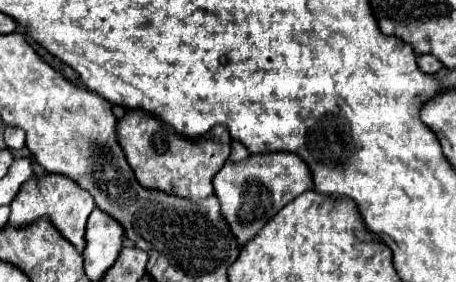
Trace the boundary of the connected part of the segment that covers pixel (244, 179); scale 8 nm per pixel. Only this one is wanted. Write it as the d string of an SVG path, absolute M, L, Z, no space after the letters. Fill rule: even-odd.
M265 153L251 155L245 161L227 161L213 179L215 195L221 203L221 215L233 231L239 247L247 245L265 223L289 201L307 189L313 189L309 167L295 153Z

